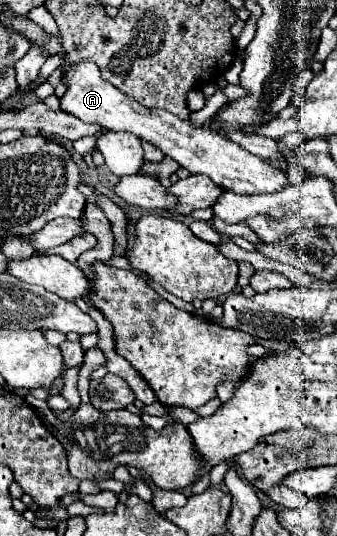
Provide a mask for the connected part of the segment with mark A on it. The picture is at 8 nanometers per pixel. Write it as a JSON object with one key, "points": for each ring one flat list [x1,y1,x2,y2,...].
{"points":[[79,63,73,69,63,65,63,73,67,75,67,93,61,97,61,109,79,117,85,123,97,123,107,131,129,131,157,149,161,149,167,157,175,159,181,167,191,173,207,175,213,183,223,185,225,189,241,195,259,195,259,193,275,193,287,185,287,173,273,169,257,155,249,151,241,151,235,143,231,143,225,135,217,131,209,131,205,127,193,127,189,121,177,119,169,111,163,109,147,109,129,95,115,89,111,83,103,81,99,69,93,63]]}

